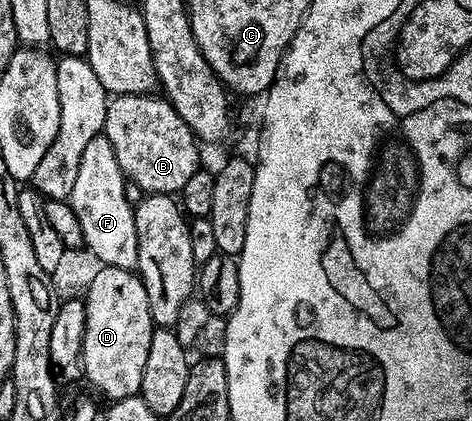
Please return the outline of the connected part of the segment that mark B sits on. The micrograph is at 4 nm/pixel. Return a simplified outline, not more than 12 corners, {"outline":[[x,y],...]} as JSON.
{"outline":[[112,95],[102,135],[144,194],[182,193],[200,145],[162,95]]}

